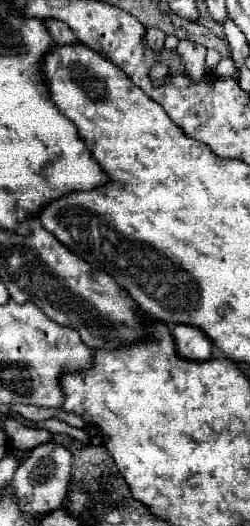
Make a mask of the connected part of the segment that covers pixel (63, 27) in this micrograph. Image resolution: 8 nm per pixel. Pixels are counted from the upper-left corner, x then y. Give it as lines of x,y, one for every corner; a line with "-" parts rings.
52,18
46,20
44,24
46,24
46,28
52,34
52,38
54,38
56,44
64,46
64,44
76,44
78,42
78,38
74,36
74,32
68,28
68,24
64,24
60,20
52,20

